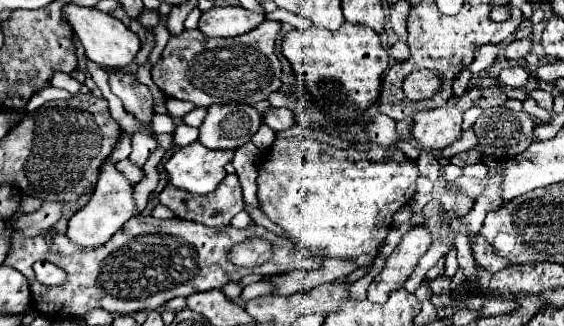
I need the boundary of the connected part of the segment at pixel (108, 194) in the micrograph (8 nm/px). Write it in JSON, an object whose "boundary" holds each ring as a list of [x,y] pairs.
{"boundary":[[[105,163],[101,167],[101,175],[97,181],[97,187],[89,199],[89,203],[79,209],[67,225],[67,237],[81,245],[81,247],[97,247],[103,245],[111,239],[111,235],[115,231],[119,231],[123,227],[123,223],[127,223],[127,219],[131,219],[137,211],[135,199],[133,199],[133,183],[127,181],[119,169],[115,169],[115,163]]]}

